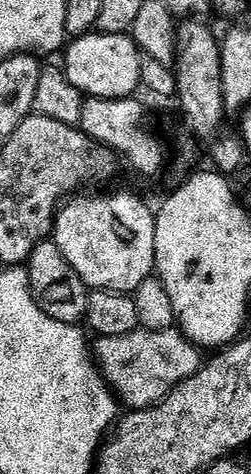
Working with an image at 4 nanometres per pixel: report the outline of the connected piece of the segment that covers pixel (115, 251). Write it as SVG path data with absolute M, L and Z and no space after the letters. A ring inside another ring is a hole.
M127 191L116 195L87 194L91 193L76 194L60 206L55 217L53 242L91 291L134 293L141 281L156 274L156 212Z

